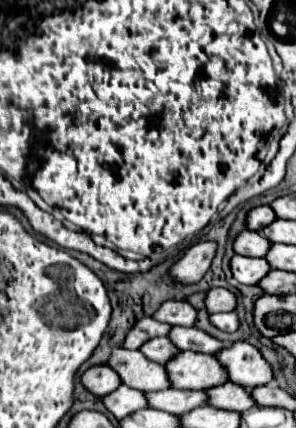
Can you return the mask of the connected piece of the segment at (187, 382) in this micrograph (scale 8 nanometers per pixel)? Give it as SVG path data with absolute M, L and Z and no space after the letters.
M180 352L166 364L168 378L180 390L208 390L220 382L228 382L228 372L212 354Z

